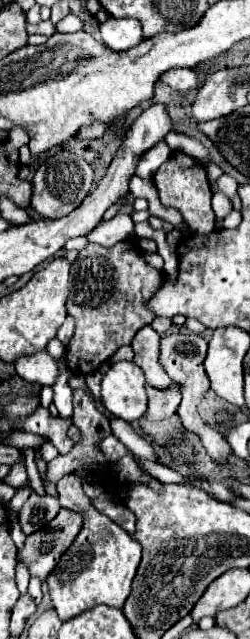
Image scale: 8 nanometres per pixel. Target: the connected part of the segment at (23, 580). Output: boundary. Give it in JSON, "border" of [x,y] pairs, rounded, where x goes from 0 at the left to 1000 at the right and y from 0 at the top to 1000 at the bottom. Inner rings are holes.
{"border":[[[96,878],[72,881],[64,887],[64,909],[72,909],[72,922],[96,928],[112,922],[112,906],[120,906],[120,897],[112,897],[112,884]]]}

